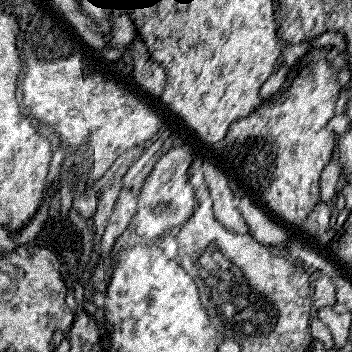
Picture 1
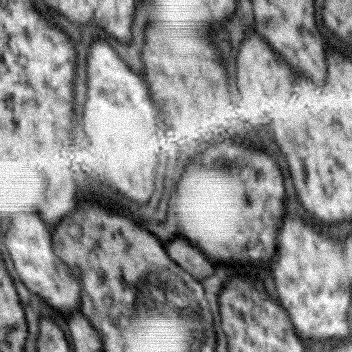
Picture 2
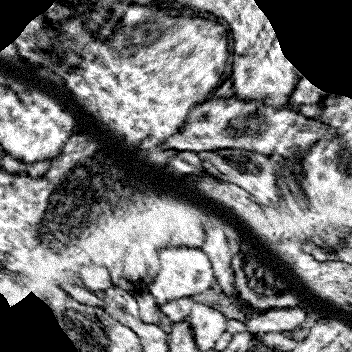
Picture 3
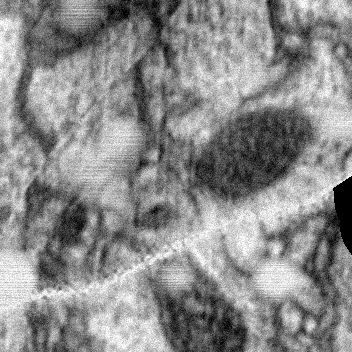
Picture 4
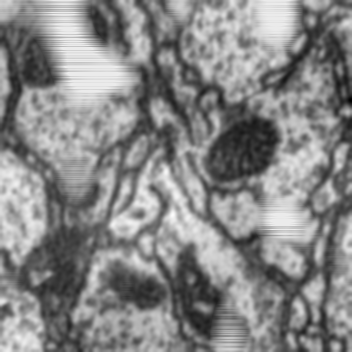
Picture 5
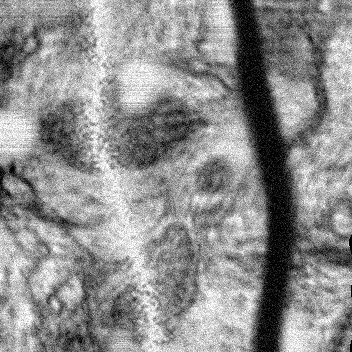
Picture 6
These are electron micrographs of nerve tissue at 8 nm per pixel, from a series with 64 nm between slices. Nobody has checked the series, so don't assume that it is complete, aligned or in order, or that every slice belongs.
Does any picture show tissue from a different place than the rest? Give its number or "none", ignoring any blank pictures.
2

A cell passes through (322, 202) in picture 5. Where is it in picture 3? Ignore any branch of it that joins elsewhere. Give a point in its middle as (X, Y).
(96, 277)

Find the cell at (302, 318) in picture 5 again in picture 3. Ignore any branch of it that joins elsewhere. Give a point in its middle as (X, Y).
(209, 324)

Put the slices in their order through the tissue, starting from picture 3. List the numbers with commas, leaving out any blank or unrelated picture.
3, 6, 4, 1, 5

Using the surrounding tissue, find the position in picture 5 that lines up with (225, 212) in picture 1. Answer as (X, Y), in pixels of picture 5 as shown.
(203, 210)

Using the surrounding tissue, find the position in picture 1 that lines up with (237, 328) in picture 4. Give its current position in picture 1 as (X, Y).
(272, 304)

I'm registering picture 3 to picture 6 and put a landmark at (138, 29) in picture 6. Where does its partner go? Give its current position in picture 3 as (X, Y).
(42, 125)

